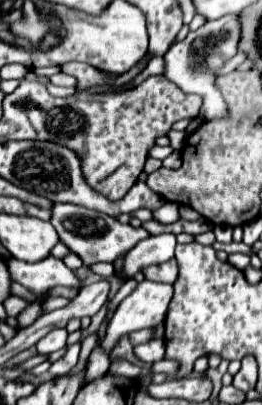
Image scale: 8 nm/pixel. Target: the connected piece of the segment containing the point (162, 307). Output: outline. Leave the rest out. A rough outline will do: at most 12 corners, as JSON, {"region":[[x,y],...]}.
{"region":[[142,281],[114,311],[100,347],[164,323],[172,285]]}

